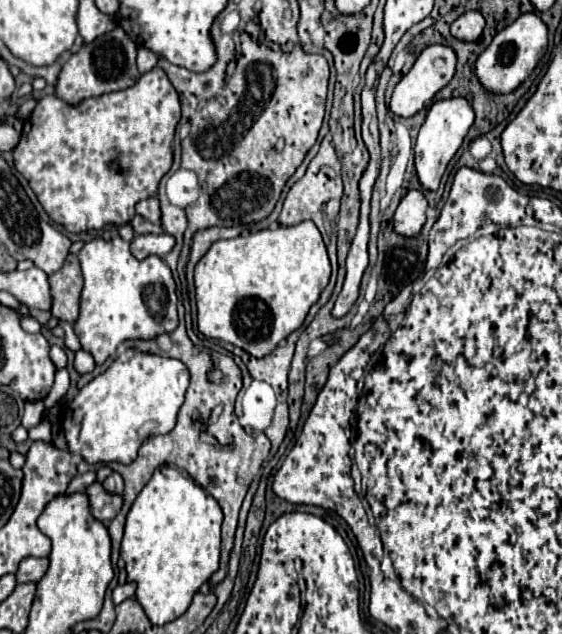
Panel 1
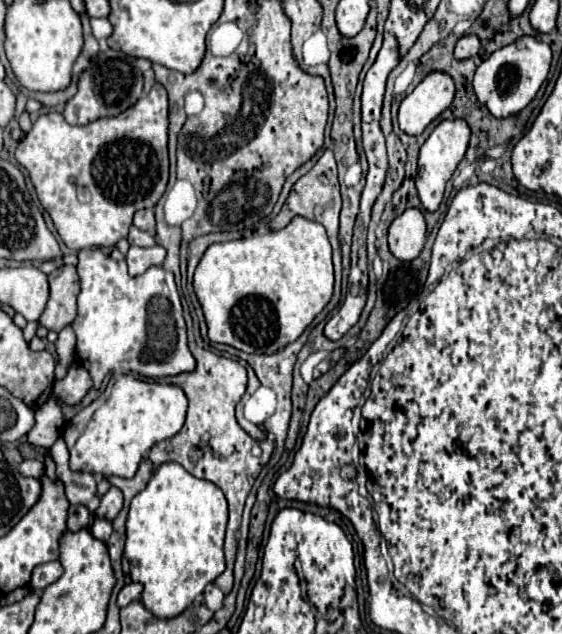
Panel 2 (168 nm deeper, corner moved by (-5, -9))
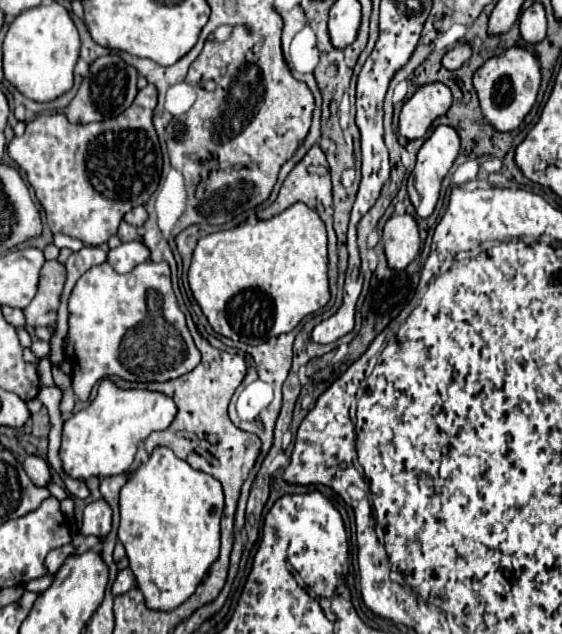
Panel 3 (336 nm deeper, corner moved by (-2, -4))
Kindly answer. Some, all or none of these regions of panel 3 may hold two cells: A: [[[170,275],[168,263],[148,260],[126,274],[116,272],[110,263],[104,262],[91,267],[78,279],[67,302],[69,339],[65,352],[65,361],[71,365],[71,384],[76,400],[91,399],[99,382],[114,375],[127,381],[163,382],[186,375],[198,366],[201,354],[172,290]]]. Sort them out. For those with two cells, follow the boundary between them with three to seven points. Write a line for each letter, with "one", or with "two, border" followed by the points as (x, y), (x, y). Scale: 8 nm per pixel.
A: one

